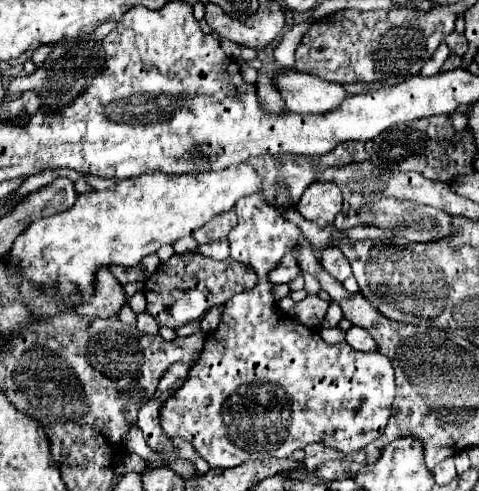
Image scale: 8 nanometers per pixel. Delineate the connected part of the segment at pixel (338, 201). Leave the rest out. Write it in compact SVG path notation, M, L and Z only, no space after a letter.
M310 184L300 200L296 210L310 222L316 222L320 228L334 222L336 214L342 208L342 192L336 184Z

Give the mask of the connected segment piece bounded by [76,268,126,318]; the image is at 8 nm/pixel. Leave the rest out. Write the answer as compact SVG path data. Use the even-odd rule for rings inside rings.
M102 268L102 272L98 274L98 292L94 292L88 304L78 306L76 312L80 316L86 314L94 318L110 318L110 316L118 316L124 304L126 304L126 294L120 282L112 276L110 270Z

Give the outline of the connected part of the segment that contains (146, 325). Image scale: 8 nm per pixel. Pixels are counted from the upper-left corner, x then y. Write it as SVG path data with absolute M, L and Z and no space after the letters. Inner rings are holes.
M142 312L142 314L138 314L136 316L136 328L140 330L140 332L144 332L144 334L158 334L158 322L150 316L150 314L146 314L146 312Z

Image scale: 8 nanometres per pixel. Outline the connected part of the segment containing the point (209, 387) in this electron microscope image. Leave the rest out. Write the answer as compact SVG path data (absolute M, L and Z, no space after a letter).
M252 194L252 196L246 196L242 200L238 200L238 204L234 206L236 214L238 214L238 224L234 226L234 230L228 234L228 242L230 242L230 256L232 260L236 262L242 262L242 264L248 264L256 276L258 276L258 282L252 290L248 292L240 292L238 296L232 296L228 302L226 302L226 310L224 310L224 316L222 316L222 322L220 326L208 334L206 338L206 344L204 344L204 350L200 354L200 358L196 360L196 364L190 368L188 372L188 378L186 382L174 392L172 398L168 398L162 406L162 412L160 412L160 420L162 420L162 428L164 432L168 434L168 438L174 438L174 436L180 436L184 440L188 440L196 450L198 454L210 464L210 468L230 468L230 466L238 466L242 462L248 462L248 460L260 460L260 458L288 458L294 450L298 448L306 448L308 444L312 442L324 442L326 446L330 448L336 448L340 452L356 452L360 448L364 448L366 444L370 444L372 440L376 440L386 424L388 424L388 418L392 414L392 404L394 404L394 368L390 364L390 360L380 354L380 352L358 352L354 348L350 348L350 344L346 342L340 342L340 344L326 344L318 330L316 328L310 328L310 326L304 326L296 320L290 320L286 314L282 314L272 298L272 284L266 280L266 272L270 272L270 268L274 268L274 264L278 264L278 260L294 246L298 244L298 238L300 238L300 228L292 222L288 222L286 218L282 218L274 208L270 208L262 196L258 194Z

